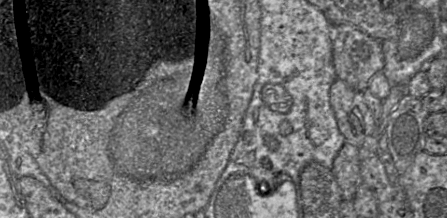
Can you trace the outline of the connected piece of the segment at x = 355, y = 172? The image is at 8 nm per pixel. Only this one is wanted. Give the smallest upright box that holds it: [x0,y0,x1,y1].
[331,142,363,200]

